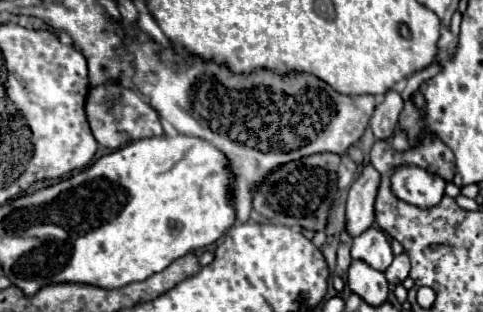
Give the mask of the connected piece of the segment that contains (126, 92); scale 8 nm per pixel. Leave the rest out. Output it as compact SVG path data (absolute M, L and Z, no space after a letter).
M103 84L103 86L91 88L89 96L87 96L85 112L87 112L87 120L89 120L95 140L109 150L123 148L129 142L135 142L141 138L151 138L151 136L163 134L157 112L153 108L149 108L147 104L143 104L135 92L131 92L129 88L123 88L121 84Z

